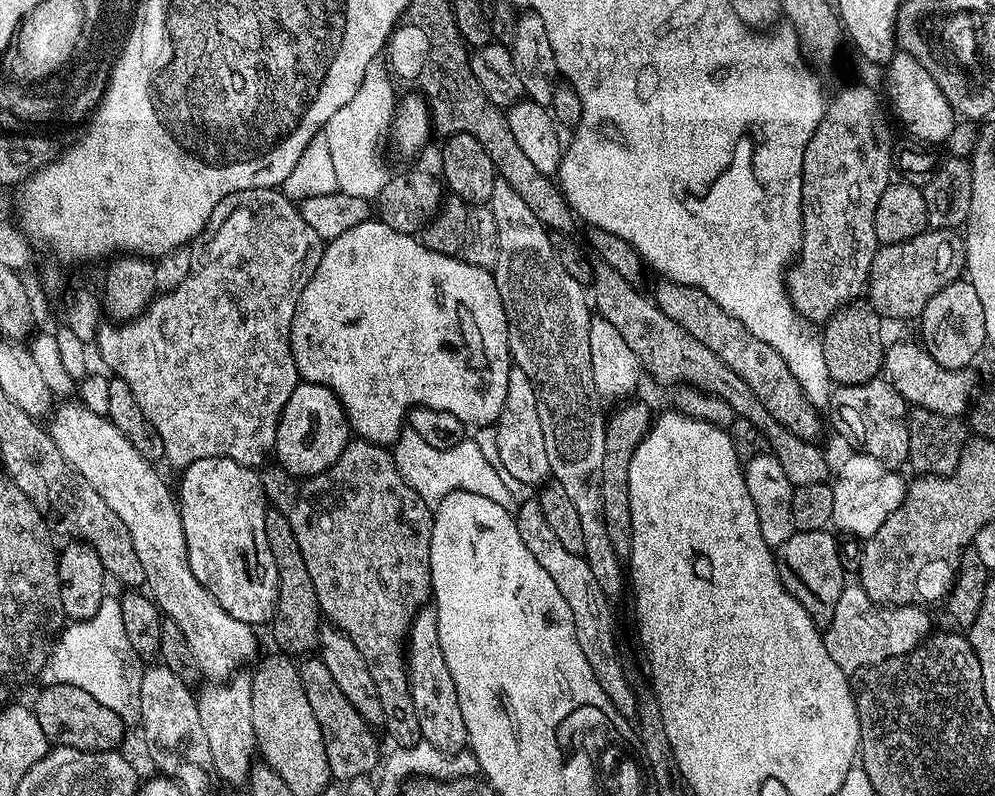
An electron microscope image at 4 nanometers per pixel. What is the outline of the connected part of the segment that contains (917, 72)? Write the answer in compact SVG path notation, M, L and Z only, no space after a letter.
M898 52L887 65L886 88L892 108L911 139L929 146L943 145L951 137L958 120L943 90L926 69L908 53Z

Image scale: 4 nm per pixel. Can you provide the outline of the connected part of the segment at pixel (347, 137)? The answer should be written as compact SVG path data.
M383 55L375 56L366 66L362 83L358 86L358 94L354 94L322 129L329 143L339 191L356 198L374 200L388 181L390 172L380 158L379 144L389 135L395 113L396 97L394 98L393 85L395 86L394 78L387 59Z

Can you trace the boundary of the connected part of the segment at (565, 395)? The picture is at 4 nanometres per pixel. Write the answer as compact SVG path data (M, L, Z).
M496 179L494 182L494 194L490 194L487 206L494 214L498 232L498 256L494 267L494 275L498 286L498 294L502 294L502 306L506 310L508 350L512 353L512 364L520 368L522 374L526 374L526 378L530 378L530 382L534 386L534 394L538 398L538 422L542 422L542 438L546 438L546 458L550 458L551 479L560 484L562 490L566 490L570 502L574 505L574 511L578 513L578 519L582 526L582 538L584 539L583 558L590 566L590 571L594 574L594 578L598 578L598 586L602 586L602 590L610 598L616 598L616 596L622 595L623 592L625 595L626 572L625 569L624 572L620 569L622 558L617 555L614 546L610 546L610 538L606 534L606 518L602 518L602 494L600 493L602 474L600 471L602 470L602 454L606 454L606 434L604 433L606 416L605 413L600 413L602 401L594 390L594 378L590 374L590 304L586 299L585 289L578 282L574 282L574 278L570 278L570 274L566 274L566 270L562 270L562 262L558 262L558 258L552 249L553 237L550 235L549 229L545 228L542 222L538 222L538 218L534 218L534 210L530 210L530 206L526 206L526 202L515 193L514 188L507 184L505 180Z

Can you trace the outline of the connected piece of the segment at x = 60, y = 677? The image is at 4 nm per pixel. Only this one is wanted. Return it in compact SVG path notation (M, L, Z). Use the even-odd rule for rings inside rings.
M112 594L105 595L102 606L98 606L98 614L89 620L77 620L69 623L61 631L50 657L50 672L53 672L55 683L78 686L78 690L86 690L90 698L102 702L109 710L114 710L118 718L122 718L125 726L132 726L140 719L140 674L141 658L130 646L130 638L126 638L126 626L119 599Z

